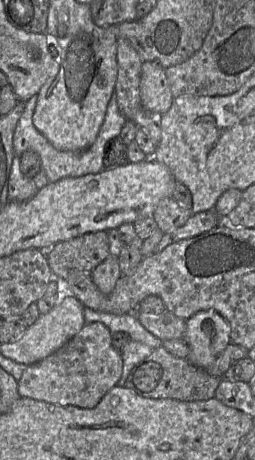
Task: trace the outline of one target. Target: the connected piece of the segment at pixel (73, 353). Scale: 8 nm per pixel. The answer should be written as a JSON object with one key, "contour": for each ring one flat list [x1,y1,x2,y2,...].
{"contour":[[101,322,88,323,59,351,27,368,18,381,19,394,61,406,93,409,117,385,122,372,122,353,112,346,111,331]]}

